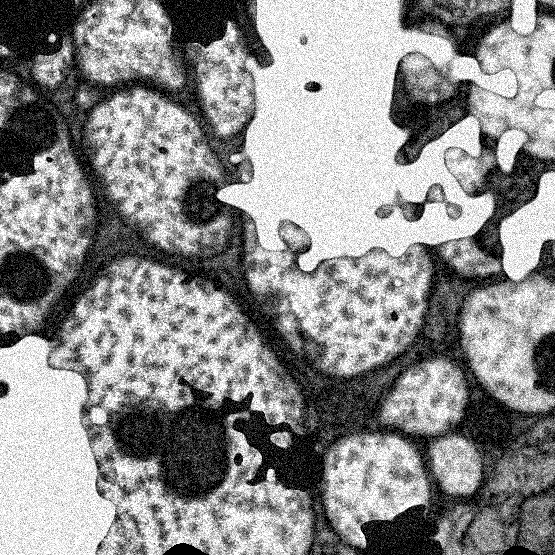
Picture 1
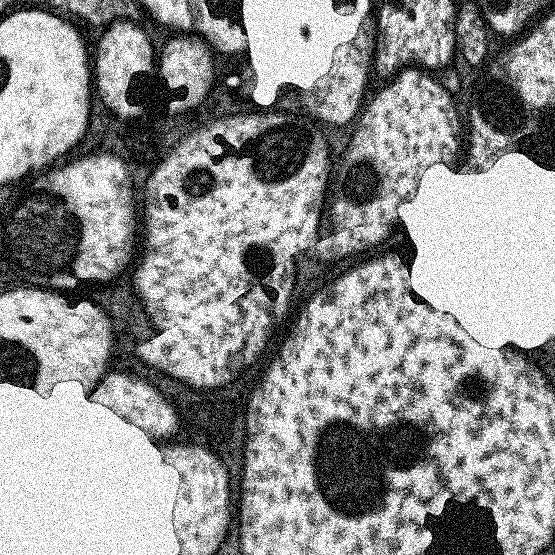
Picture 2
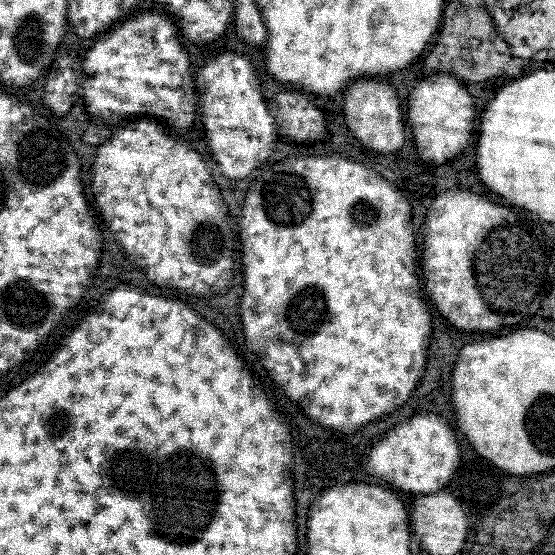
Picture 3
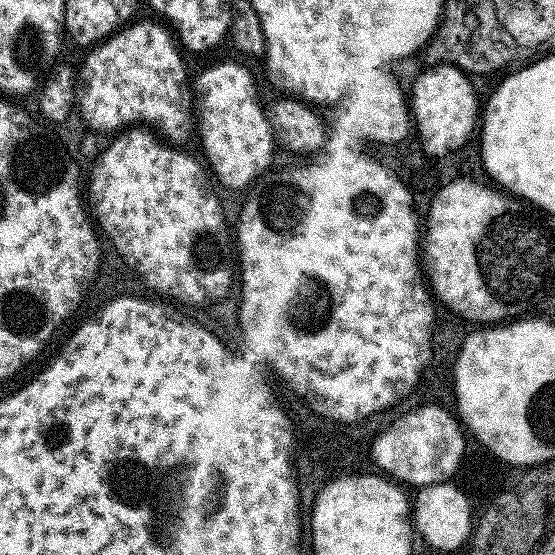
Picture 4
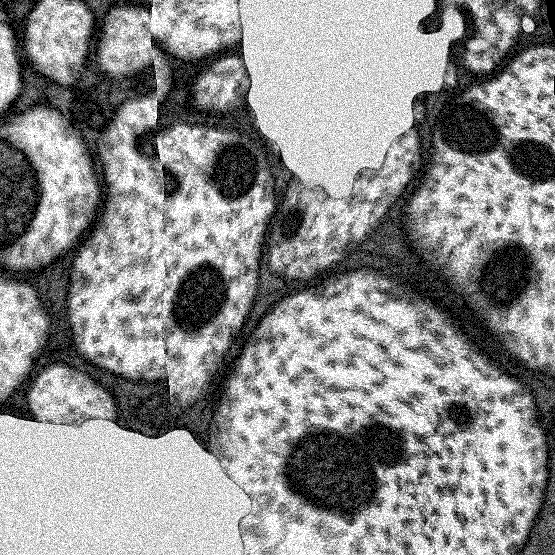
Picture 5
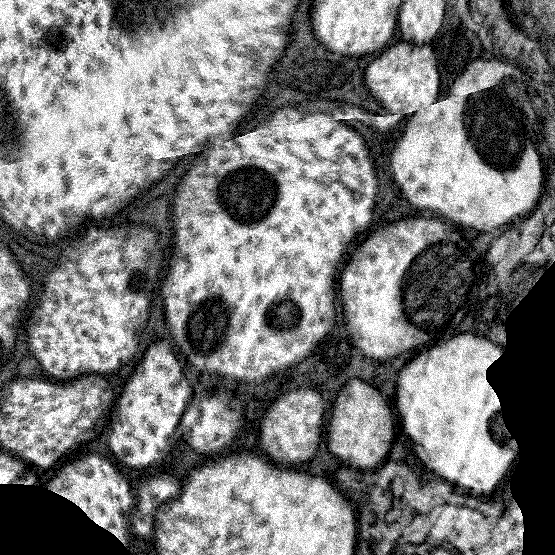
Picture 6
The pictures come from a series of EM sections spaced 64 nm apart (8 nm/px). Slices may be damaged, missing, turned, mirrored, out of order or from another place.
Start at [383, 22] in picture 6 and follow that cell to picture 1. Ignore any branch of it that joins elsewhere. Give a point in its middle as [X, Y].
[376, 494]

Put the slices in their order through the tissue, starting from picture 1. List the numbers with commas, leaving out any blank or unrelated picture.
1, 2, 3, 4, 5, 6

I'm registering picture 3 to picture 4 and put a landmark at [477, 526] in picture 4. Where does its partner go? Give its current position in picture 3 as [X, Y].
[474, 535]

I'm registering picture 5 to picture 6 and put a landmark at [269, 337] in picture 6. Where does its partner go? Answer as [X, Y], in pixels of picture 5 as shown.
[171, 163]

